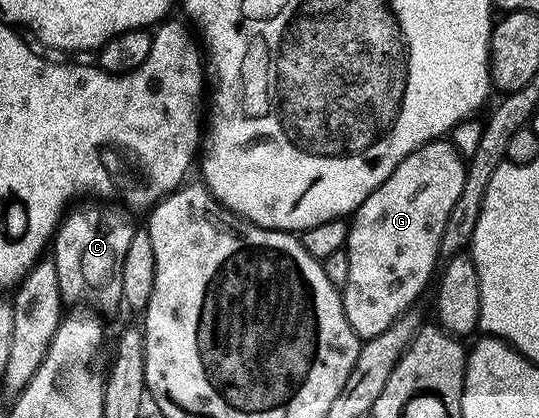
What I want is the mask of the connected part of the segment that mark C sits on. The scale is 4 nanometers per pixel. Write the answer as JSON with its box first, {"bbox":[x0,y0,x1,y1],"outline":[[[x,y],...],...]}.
{"bbox":[53,202,136,313],"outline":[[[83,202],[75,207],[59,221],[59,229],[53,237],[60,294],[68,305],[79,304],[75,306],[90,306],[100,313],[111,312],[123,304],[121,266],[129,251],[129,242],[133,242],[136,225],[127,217],[128,209],[115,202]]]}

